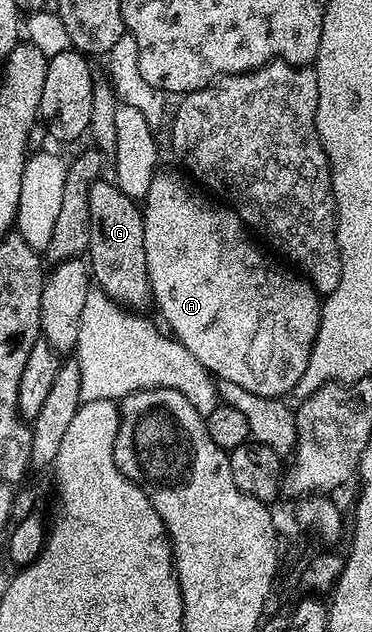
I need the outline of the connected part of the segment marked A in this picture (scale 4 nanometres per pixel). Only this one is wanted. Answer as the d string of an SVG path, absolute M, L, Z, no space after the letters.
M157 171L150 181L150 189L143 198L143 216L145 219L143 243L145 244L145 254L147 255L149 292L152 304L154 306L157 304L157 309L161 312L162 319L173 328L171 330L172 336L180 341L182 345L185 345L187 351L191 351L191 355L195 355L195 359L199 359L202 367L208 369L214 378L231 380L232 383L237 383L244 390L254 392L255 395L284 398L287 395L285 393L292 394L294 392L299 379L303 375L303 371L307 367L307 359L311 355L313 344L317 342L317 332L321 322L322 298L315 292L313 286L309 284L304 276L290 271L284 264L281 264L282 266L276 265L268 257L270 254L260 244L258 244L259 246L253 245L252 239L248 237L250 234L247 232L245 222L237 216L233 209L230 209L224 203L218 203L216 200L210 199L204 192L201 192L202 194L197 193L198 186L191 183L188 176L178 173Z

